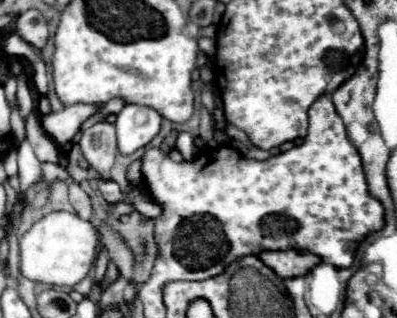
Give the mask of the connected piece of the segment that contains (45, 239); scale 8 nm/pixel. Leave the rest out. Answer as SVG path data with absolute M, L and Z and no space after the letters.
M52 211L36 221L22 237L20 237L20 273L38 283L46 285L76 285L82 281L90 265L94 263L94 251L100 247L100 239L94 227L80 219L76 213L68 211Z

